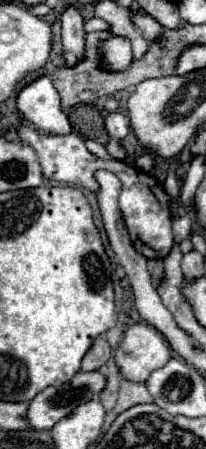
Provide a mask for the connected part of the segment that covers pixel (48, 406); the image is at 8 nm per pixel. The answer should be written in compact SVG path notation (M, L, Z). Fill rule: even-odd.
M77 372L73 380L61 386L49 386L39 392L27 408L27 420L33 430L51 430L57 420L71 414L75 406L95 400L105 386L99 372Z

